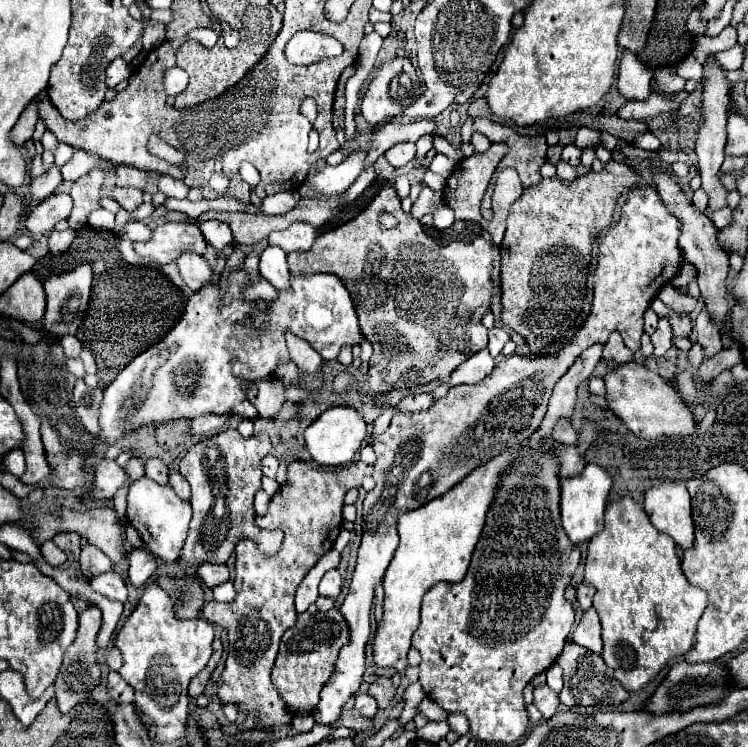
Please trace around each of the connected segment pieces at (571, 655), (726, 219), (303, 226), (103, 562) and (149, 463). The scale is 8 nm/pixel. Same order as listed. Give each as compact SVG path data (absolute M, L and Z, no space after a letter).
M566 643L562 655L556 663L564 669L564 689L560 691L560 703L566 707L574 705L618 705L628 699L628 691L612 677L612 669L608 669L600 655L576 645Z
M728 207L716 209L714 213L710 213L710 219L716 225L716 229L722 229L722 227L726 227L732 221L732 209L728 209Z
M292 223L288 229L272 231L268 241L272 245L280 245L286 253L290 251L306 251L312 247L316 239L316 229L310 223Z
M86 545L82 547L82 553L80 553L80 567L82 567L82 573L84 577L92 579L100 573L106 573L112 569L112 561L94 545Z
M146 459L144 471L146 471L146 477L154 479L156 483L162 483L162 485L168 483L168 467L160 459Z

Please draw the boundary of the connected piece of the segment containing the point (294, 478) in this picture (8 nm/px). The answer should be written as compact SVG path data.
M292 461L288 467L288 483L272 499L268 513L256 517L260 529L280 529L284 533L282 547L276 555L264 555L256 541L242 539L236 545L236 601L210 601L202 613L210 623L228 631L228 659L226 669L218 681L220 703L232 703L244 715L256 713L260 717L256 729L270 729L274 725L290 725L292 711L282 701L270 681L270 673L278 655L280 637L296 623L294 593L306 573L316 561L334 547L342 523L344 495L352 487L360 487L362 479L372 473L372 465L356 461L340 471L318 471L306 461Z

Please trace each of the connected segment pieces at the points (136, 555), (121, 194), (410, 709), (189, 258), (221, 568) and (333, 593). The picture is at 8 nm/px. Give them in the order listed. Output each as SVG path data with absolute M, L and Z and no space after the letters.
M130 549L128 563L130 563L128 575L130 575L130 583L134 587L146 585L146 581L154 575L154 571L158 567L156 557L146 549Z
M114 189L112 199L118 201L126 211L134 211L142 205L142 191L140 189Z
M416 681L416 683L412 683L406 691L404 691L404 705L406 705L406 709L402 711L402 717L400 717L400 723L404 727L406 725L406 721L408 719L412 719L414 715L416 715L416 711L418 711L418 705L420 705L420 701L426 697L426 693L424 693L424 689L422 689L422 685Z
M182 253L178 257L178 273L180 273L184 285L190 287L192 291L198 291L202 285L212 281L212 277L214 277L206 259L198 253Z
M204 563L196 569L196 575L204 583L204 587L214 589L214 587L228 581L228 567L226 565L216 565L216 563Z
M330 569L324 573L324 577L320 581L320 595L336 599L340 595L340 585L342 585L340 573L336 569Z

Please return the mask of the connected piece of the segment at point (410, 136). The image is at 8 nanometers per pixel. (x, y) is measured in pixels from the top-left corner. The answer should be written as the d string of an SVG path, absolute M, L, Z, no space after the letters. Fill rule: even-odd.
M418 119L412 123L402 123L402 121L392 121L384 125L382 129L368 131L368 133L358 133L354 137L356 147L360 149L364 145L370 145L368 157L366 157L366 167L372 165L380 155L384 155L390 147L396 143L404 141L418 141L422 135L436 135L436 123L432 119Z

